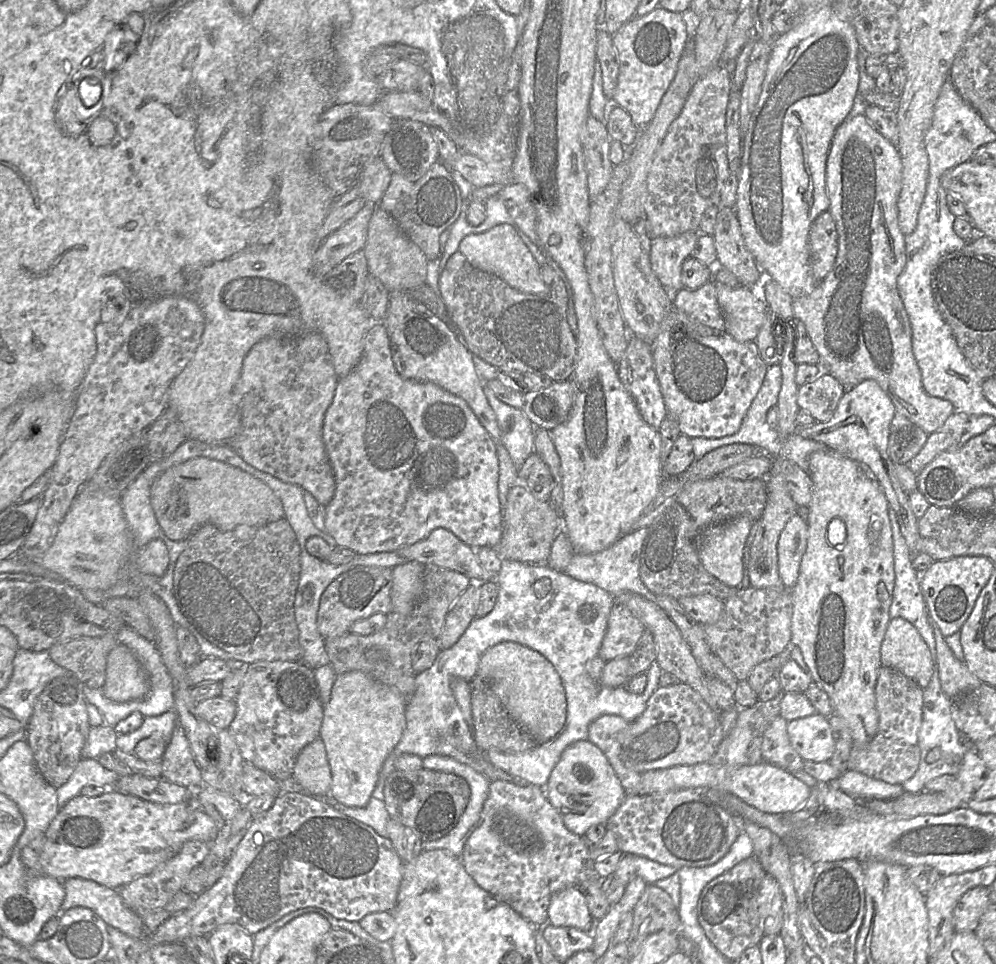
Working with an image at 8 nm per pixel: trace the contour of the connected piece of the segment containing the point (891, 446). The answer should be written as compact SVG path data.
M896 412L888 438L888 455L895 464L908 464L925 445L929 434Z

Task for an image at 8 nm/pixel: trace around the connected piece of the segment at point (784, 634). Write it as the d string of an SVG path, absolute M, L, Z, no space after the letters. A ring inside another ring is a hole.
M739 589L724 602L720 619L703 626L707 641L724 665L738 681L748 680L751 671L759 663L778 656L791 644L791 620L793 603L790 589Z

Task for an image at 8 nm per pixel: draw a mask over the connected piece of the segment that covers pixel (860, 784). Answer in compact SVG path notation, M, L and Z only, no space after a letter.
M851 770L842 773L836 784L857 800L893 799L905 793L900 784L889 784Z

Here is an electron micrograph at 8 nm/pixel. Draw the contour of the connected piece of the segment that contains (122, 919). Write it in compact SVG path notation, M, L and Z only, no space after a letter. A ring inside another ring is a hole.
M79 877L63 881L65 897L59 917L73 907L85 907L95 912L108 926L131 938L149 939L150 933L142 919L122 901L119 890Z

